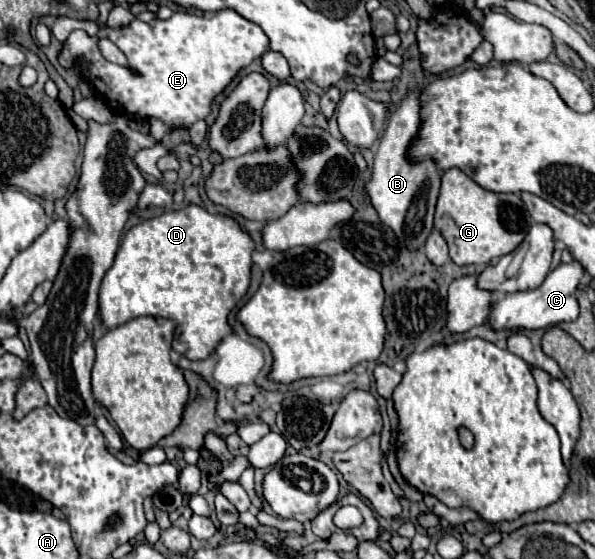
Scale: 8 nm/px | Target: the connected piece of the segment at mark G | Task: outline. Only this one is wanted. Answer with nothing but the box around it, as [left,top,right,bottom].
[435,169,529,267]

